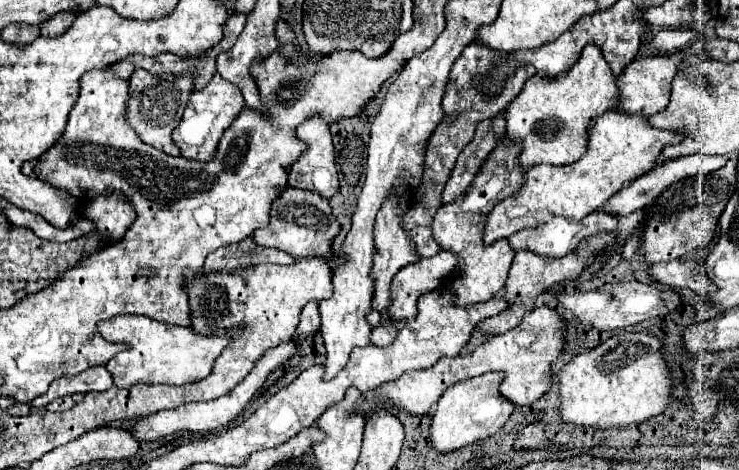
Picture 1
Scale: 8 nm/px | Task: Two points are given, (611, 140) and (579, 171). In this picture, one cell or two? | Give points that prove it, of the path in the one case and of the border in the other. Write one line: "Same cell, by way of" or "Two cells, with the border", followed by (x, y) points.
Same cell, by way of (599, 158)

